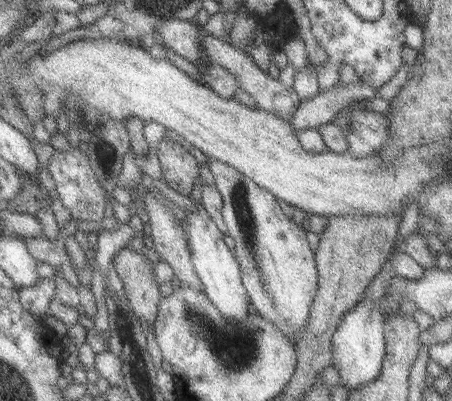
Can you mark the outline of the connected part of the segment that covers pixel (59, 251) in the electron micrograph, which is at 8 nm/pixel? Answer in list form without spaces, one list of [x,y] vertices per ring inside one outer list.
[[[62,225],[56,239],[50,241],[47,237],[31,237],[25,239],[29,253],[41,263],[53,267],[56,277],[62,277],[67,283],[77,287],[79,285],[78,272],[71,264],[70,256],[66,251],[66,239],[74,234],[71,225]]]

